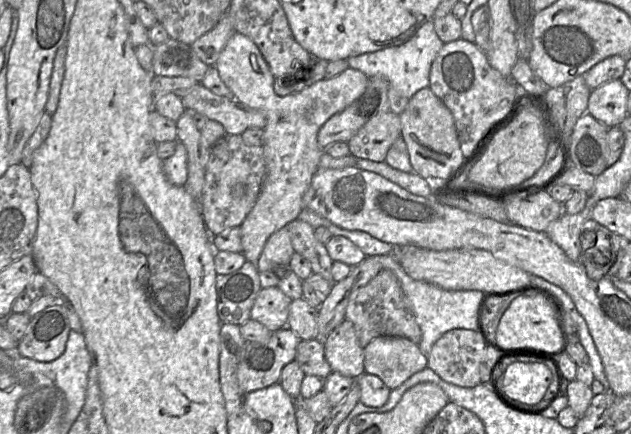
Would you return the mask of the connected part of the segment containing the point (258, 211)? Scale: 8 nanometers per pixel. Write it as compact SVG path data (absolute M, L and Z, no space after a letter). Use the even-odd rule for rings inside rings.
M239 32L230 37L214 67L234 99L263 112L267 119L262 137L265 178L256 203L239 226L242 254L246 261L256 263L268 238L298 219L303 209L303 196L325 151L317 141L320 128L331 116L343 111L364 93L369 77L348 67L339 75L323 78L298 93L279 96L273 90L275 78L259 48Z

